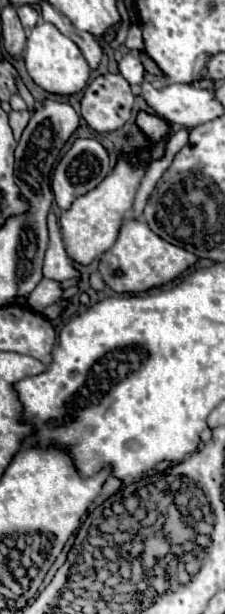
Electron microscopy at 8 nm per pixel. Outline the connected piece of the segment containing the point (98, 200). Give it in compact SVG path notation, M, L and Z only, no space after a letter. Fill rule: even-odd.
M121 158L117 162L117 166L113 168L113 172L91 192L87 192L85 196L79 196L73 206L61 214L59 218L59 228L61 228L61 238L67 250L67 256L85 266L91 264L95 258L99 258L103 252L107 252L107 248L111 248L111 244L115 244L115 236L119 234L121 222L125 212L133 206L133 198L135 192L141 184L145 176L145 170L131 166L125 158Z

